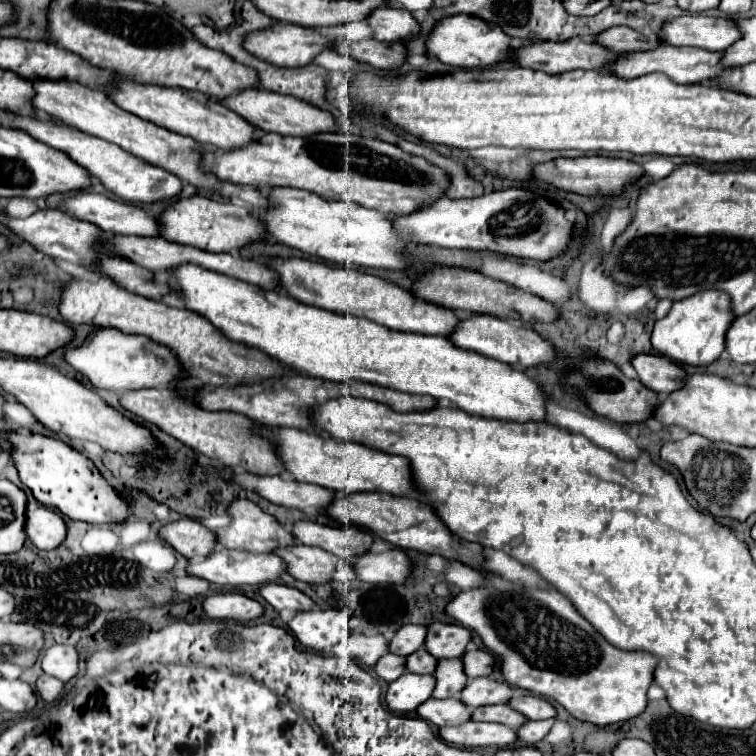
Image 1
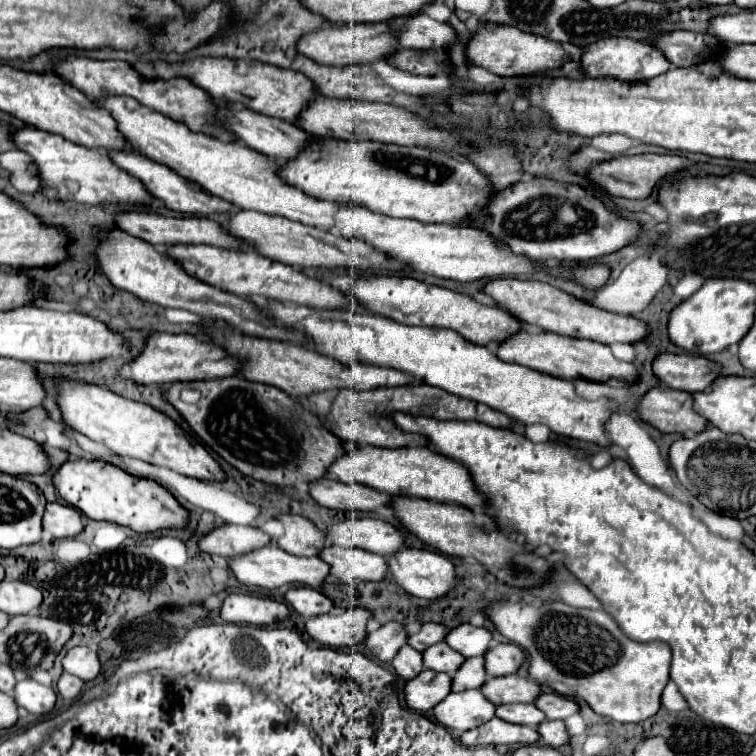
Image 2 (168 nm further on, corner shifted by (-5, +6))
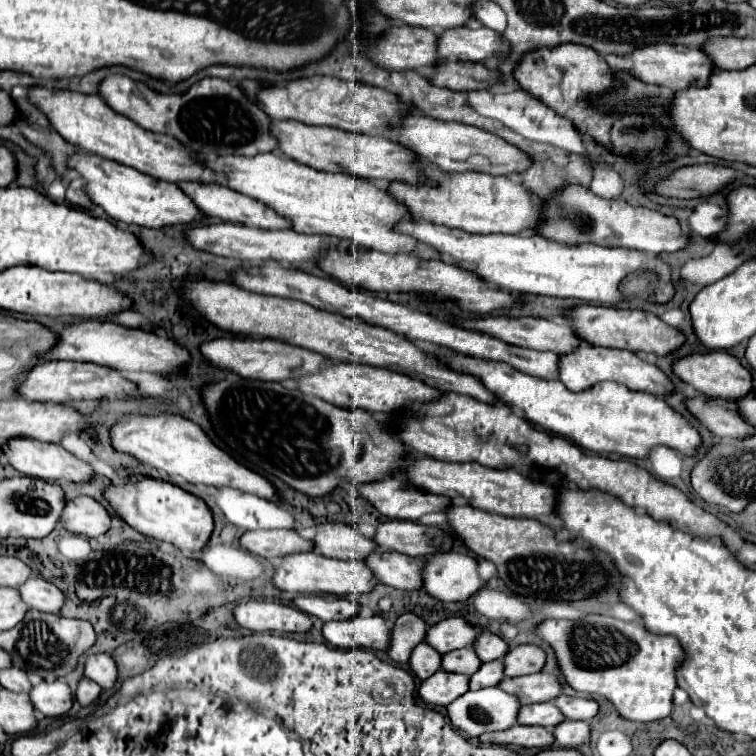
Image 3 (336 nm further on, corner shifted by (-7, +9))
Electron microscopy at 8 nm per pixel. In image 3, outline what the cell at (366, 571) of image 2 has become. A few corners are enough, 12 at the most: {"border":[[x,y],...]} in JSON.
{"border":[[374,549],[364,561],[384,585],[422,587],[424,557]]}

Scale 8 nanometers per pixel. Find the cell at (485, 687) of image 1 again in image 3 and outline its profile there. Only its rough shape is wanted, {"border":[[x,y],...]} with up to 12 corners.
{"border":[[532,673],[498,685],[520,705],[554,701],[560,681]]}

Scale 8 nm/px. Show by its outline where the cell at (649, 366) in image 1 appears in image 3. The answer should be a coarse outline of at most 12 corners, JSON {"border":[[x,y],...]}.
{"border":[[726,351],[672,363],[684,383],[708,397],[752,391],[752,375]]}

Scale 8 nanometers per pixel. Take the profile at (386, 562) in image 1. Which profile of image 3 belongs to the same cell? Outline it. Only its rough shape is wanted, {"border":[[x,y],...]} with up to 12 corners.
{"border":[[426,557],[422,589],[438,601],[466,601],[484,587],[476,559]]}

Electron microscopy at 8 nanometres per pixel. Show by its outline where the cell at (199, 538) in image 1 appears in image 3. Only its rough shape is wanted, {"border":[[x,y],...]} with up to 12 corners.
{"border":[[256,529],[240,547],[264,559],[310,551],[292,529]]}

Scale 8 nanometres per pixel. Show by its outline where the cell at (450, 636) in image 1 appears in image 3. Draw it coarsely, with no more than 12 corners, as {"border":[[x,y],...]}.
{"border":[[482,631],[474,641],[480,661],[506,655],[508,645],[498,635]]}

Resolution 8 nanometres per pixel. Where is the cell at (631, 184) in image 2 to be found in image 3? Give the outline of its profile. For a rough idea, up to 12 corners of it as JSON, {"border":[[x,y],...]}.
{"border":[[686,165],[660,179],[652,193],[706,197],[734,179],[724,165]]}

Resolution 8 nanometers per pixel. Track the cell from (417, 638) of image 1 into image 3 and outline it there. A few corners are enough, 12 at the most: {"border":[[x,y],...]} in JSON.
{"border":[[462,617],[432,625],[424,641],[438,653],[470,647],[480,627]]}

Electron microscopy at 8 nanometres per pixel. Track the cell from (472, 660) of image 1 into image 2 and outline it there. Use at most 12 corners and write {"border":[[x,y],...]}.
{"border":[[516,644],[486,652],[488,676],[516,674],[526,654]]}

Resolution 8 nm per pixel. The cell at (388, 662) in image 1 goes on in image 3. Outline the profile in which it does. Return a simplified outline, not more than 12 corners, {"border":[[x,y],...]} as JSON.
{"border":[[422,641],[408,659],[416,677],[440,669],[440,653]]}

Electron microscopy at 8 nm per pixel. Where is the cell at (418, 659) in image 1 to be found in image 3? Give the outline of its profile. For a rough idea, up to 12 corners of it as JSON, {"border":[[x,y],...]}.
{"border":[[472,647],[442,655],[442,669],[472,675],[480,659]]}

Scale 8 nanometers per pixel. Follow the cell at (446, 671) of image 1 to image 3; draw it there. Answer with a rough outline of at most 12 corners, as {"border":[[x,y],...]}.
{"border":[[502,659],[482,663],[470,677],[470,689],[498,685]]}

